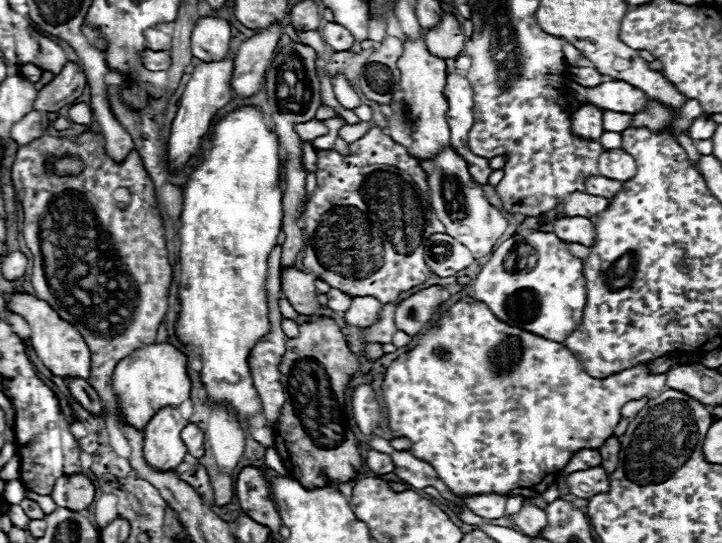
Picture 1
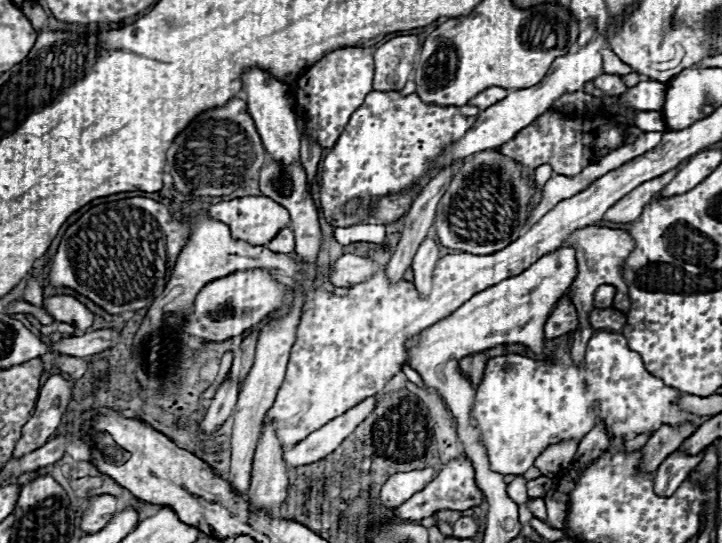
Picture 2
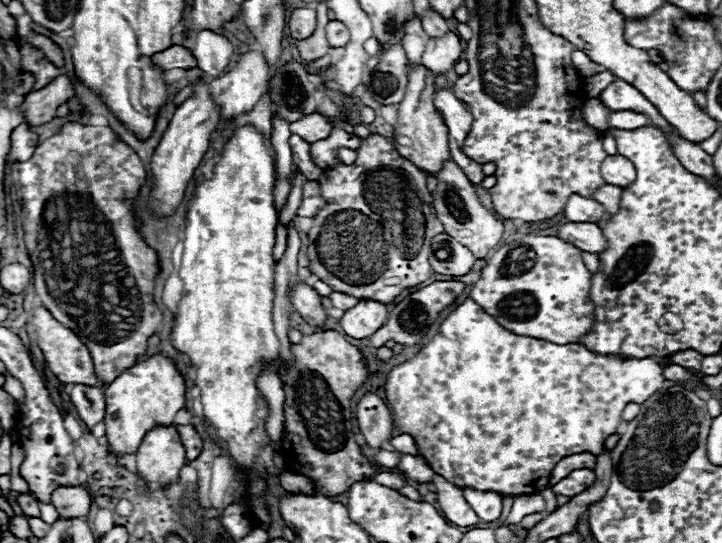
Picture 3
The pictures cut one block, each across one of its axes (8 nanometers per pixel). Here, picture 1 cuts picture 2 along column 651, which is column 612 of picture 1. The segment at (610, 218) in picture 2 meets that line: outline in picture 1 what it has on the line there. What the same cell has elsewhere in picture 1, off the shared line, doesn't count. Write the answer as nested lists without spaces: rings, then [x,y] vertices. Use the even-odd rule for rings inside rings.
[[[594,176],[592,180],[588,180],[586,184],[586,192],[592,194],[592,196],[602,196],[602,198],[608,198],[612,200],[622,188],[622,182],[618,180],[608,180],[604,176]]]

